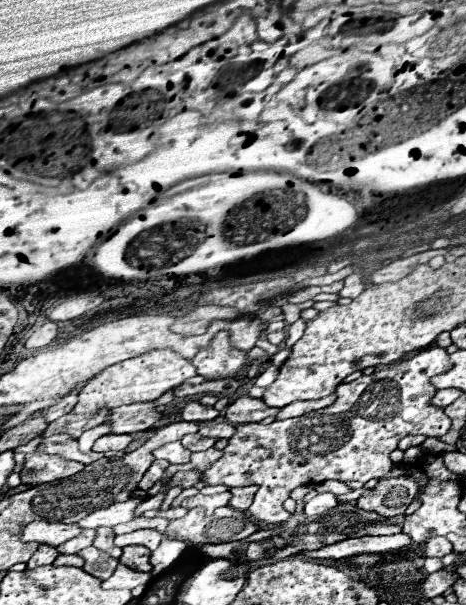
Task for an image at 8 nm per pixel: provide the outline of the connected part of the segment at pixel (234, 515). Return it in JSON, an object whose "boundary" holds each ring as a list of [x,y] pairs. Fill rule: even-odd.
{"boundary":[[[195,507],[185,517],[173,519],[167,527],[167,535],[189,539],[191,543],[223,543],[245,539],[257,529],[259,525],[255,521],[233,507],[219,507],[213,515],[205,515],[205,509]]]}

